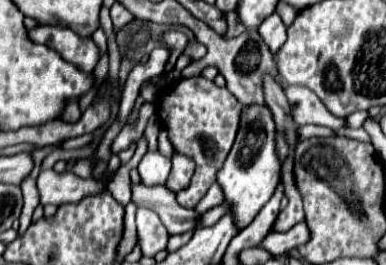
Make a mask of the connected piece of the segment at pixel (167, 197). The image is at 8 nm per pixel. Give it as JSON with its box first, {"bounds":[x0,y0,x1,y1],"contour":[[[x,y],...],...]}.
{"bounds":[132,185,202,235],"contour":[[[132,185],[132,201],[138,207],[148,207],[156,211],[170,235],[194,231],[202,217],[202,213],[178,205],[166,185]]]}

